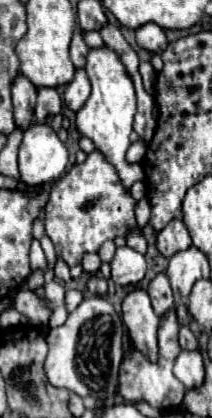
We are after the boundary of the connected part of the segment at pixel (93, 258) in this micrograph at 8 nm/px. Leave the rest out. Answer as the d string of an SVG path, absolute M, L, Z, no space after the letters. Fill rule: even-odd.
M87 253L84 255L81 266L85 272L94 275L101 266L101 259L97 253Z

